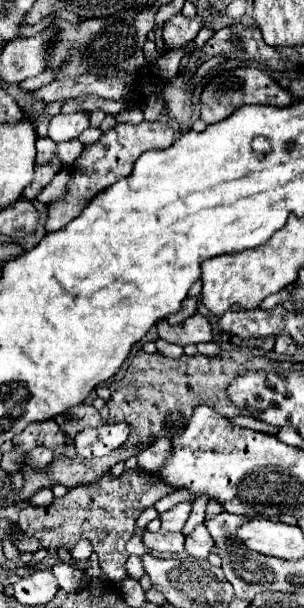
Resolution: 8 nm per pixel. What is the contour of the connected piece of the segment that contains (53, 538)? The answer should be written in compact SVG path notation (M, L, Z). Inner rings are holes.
M139 468L127 470L121 476L105 472L93 484L79 484L75 488L69 488L63 498L55 498L49 506L27 504L25 508L21 508L17 526L25 534L35 536L43 548L65 546L67 550L71 550L77 540L87 538L99 556L99 566L103 574L113 582L123 582L129 578L125 568L125 562L129 558L125 544L135 532L139 512L153 506L159 498L175 490L169 488L167 484L153 482L151 478L153 478L151 474L141 472Z

